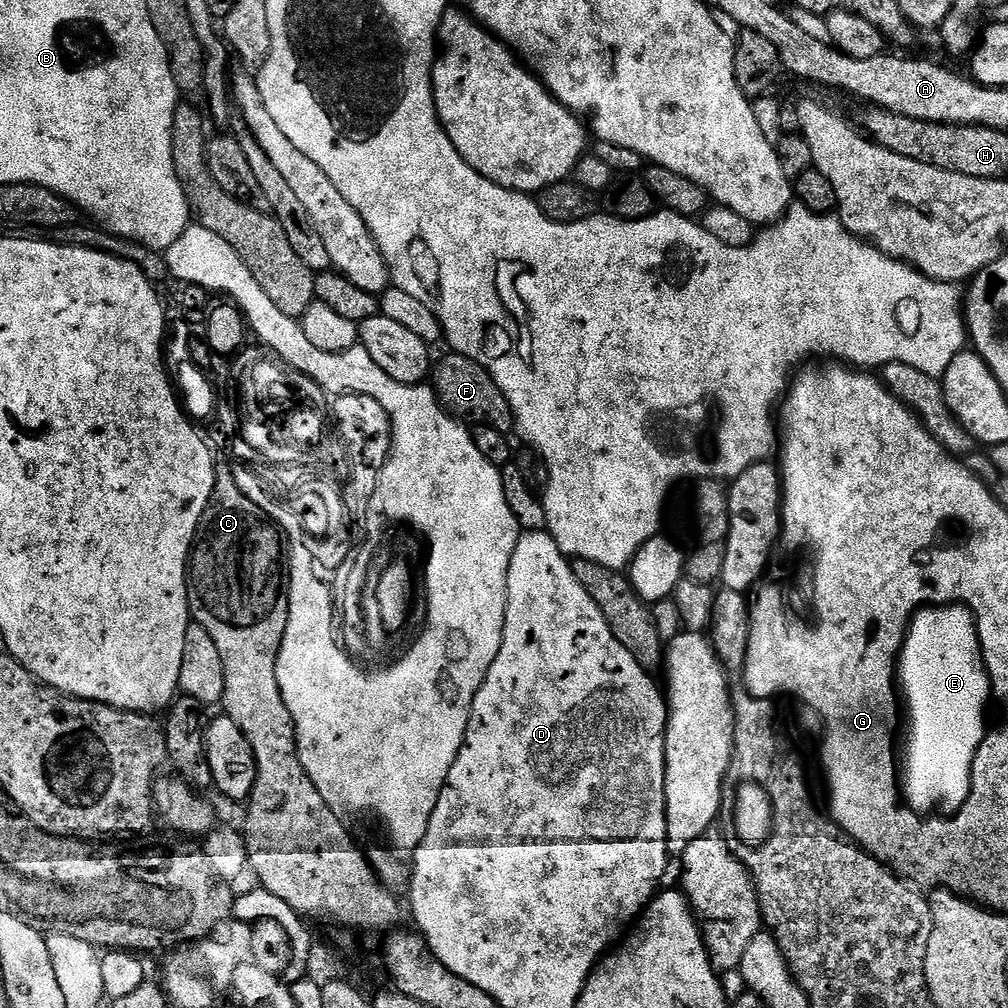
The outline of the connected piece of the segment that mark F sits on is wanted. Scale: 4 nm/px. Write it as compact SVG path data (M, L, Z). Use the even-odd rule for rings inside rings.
M447 354L435 361L430 372L430 384L436 393L445 412L454 420L459 420L468 426L484 425L503 434L513 431L512 407L502 394L502 390L494 382L492 375L478 362L465 356Z

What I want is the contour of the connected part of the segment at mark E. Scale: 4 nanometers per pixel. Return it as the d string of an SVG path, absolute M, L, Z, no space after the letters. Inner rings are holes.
M946 604L925 606L913 615L904 648L900 652L898 684L906 701L907 719L908 716L912 719L908 761L902 764L903 799L908 807L921 814L954 813L964 805L972 789L972 763L986 735L984 711L992 696L992 682L984 668L984 655L976 633L976 618L971 610L959 604Z

